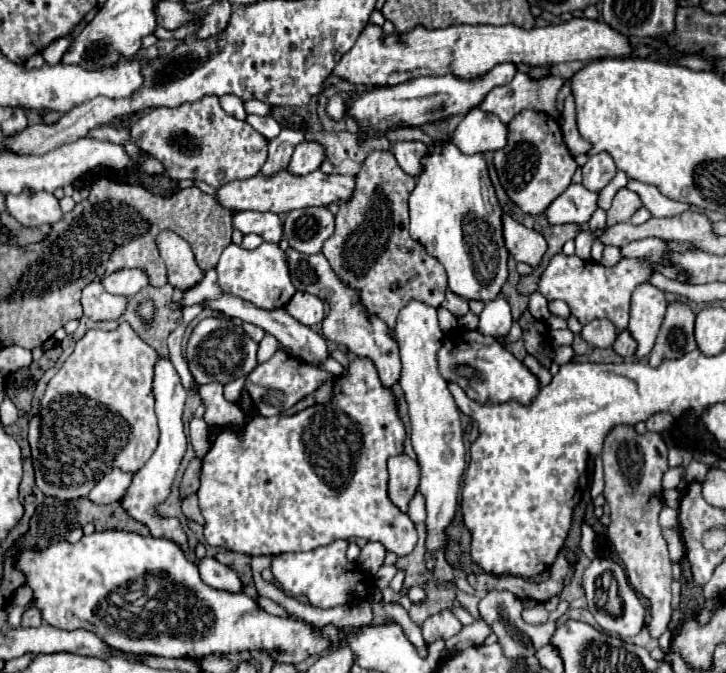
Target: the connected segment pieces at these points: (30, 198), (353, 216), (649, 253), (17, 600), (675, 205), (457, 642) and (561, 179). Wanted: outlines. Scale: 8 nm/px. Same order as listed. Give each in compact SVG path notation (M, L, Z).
M40 190L40 194L4 194L6 210L24 226L40 226L40 224L54 224L62 218L62 210L54 194Z
M390 150L370 152L358 172L356 190L352 192L352 198L348 198L348 202L340 204L340 210L336 214L336 230L324 242L322 248L322 254L328 258L340 280L358 288L362 292L360 296L362 304L370 312L378 314L390 326L390 330L394 330L396 316L410 298L422 300L430 306L440 306L444 302L444 292L446 292L444 266L440 266L440 262L436 262L436 258L432 258L424 250L424 246L420 246L420 242L416 242L408 232L408 196L414 190L414 184L416 184L414 176L406 174L398 166Z
M644 238L644 240L636 240L636 242L630 242L628 246L624 246L622 256L624 258L652 258L652 262L656 262L656 258L660 258L660 254L664 254L664 250L670 250L666 240Z
M24 585L19 588L13 596L12 602L16 605L25 606L28 604L33 598L33 592L31 588Z
M628 180L626 184L628 190L636 192L640 196L640 200L644 202L644 206L650 210L652 216L658 216L658 218L666 218L666 216L676 216L684 210L690 208L688 202L676 202L668 196L664 196L656 186L652 184L644 184L644 182L638 182L638 180Z
M476 620L472 626L464 626L458 636L452 636L446 640L448 648L468 648L482 644L492 634L492 628L484 620Z
M522 110L512 118L508 130L508 144L494 154L500 184L524 214L542 214L550 202L568 188L578 164L562 140L558 120L548 114Z

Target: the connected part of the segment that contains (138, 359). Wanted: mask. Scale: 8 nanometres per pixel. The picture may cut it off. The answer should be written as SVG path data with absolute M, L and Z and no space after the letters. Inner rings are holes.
M120 322L120 326L114 330L88 330L76 342L74 352L46 386L40 414L30 420L28 440L36 472L36 486L46 496L60 500L80 498L86 496L106 472L120 468L134 474L148 462L158 446L158 422L152 398L156 358L160 358L158 350L138 338L128 322Z

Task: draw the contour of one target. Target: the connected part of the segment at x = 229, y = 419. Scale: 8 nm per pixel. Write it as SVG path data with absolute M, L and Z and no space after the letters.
M218 382L204 384L200 388L200 396L202 396L202 402L206 404L206 414L204 414L206 424L210 426L242 426L244 424L242 410L222 396L222 384Z

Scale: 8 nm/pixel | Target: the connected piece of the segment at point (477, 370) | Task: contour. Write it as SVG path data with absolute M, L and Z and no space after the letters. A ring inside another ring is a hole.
M456 328L452 334L448 334L438 350L438 370L446 382L456 382L468 394L468 398L480 404L500 404L508 400L530 404L540 390L536 376L496 338L486 336L480 330Z

